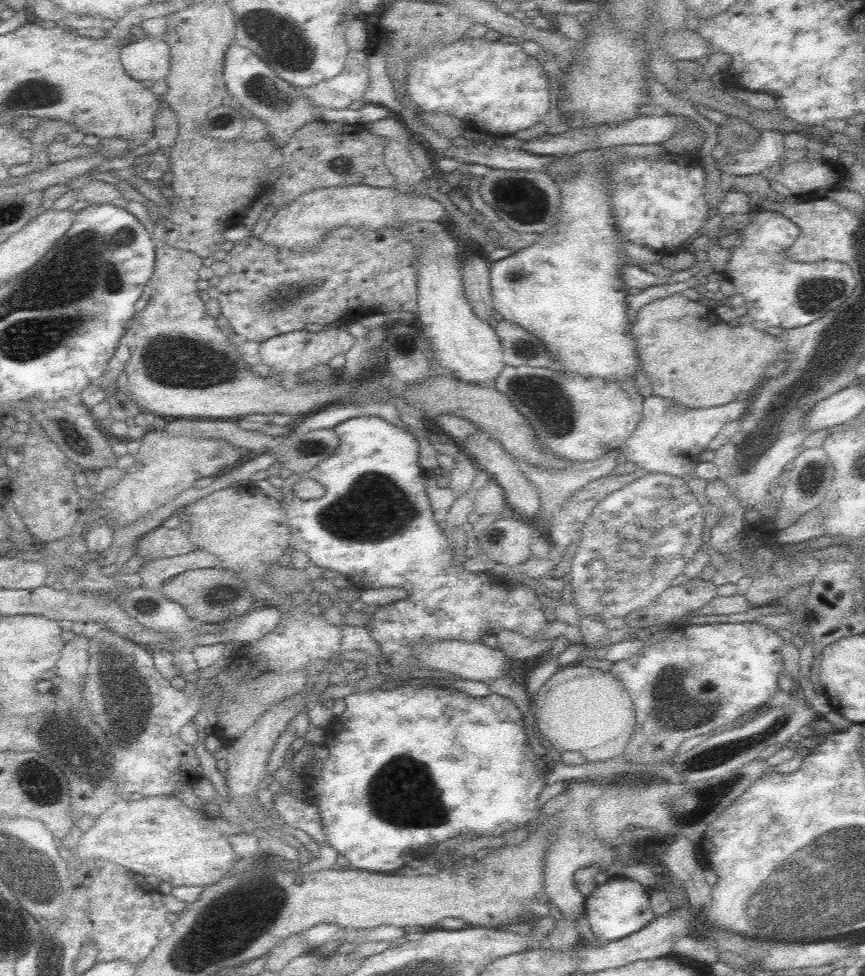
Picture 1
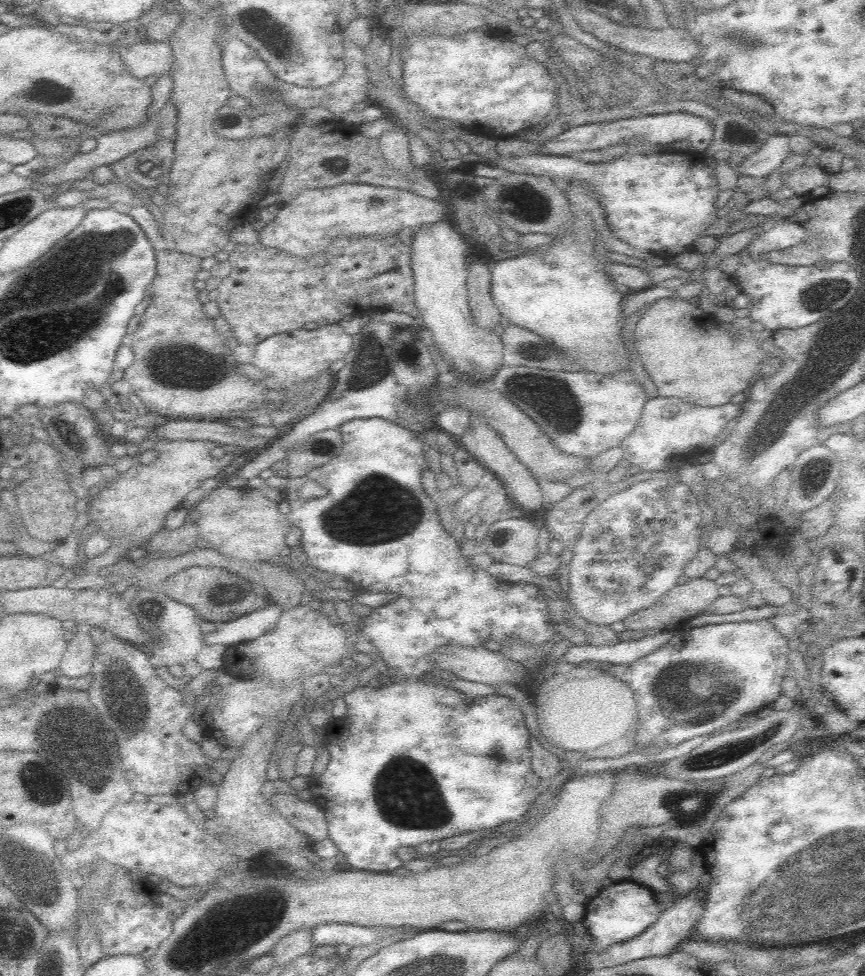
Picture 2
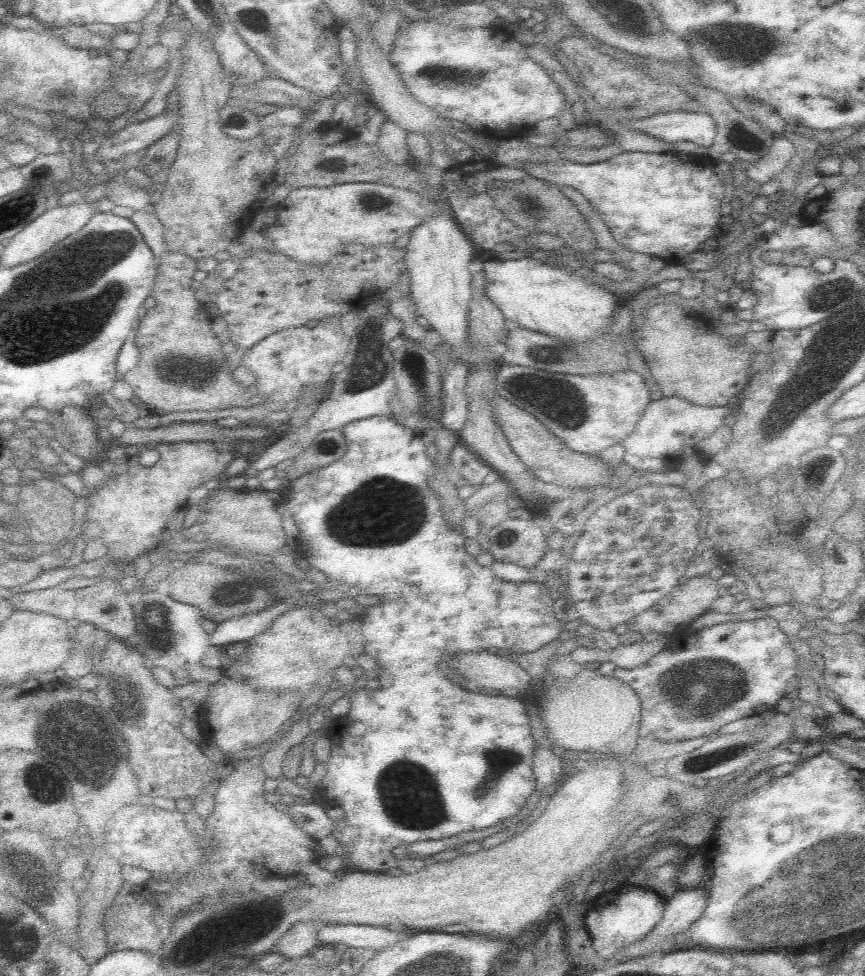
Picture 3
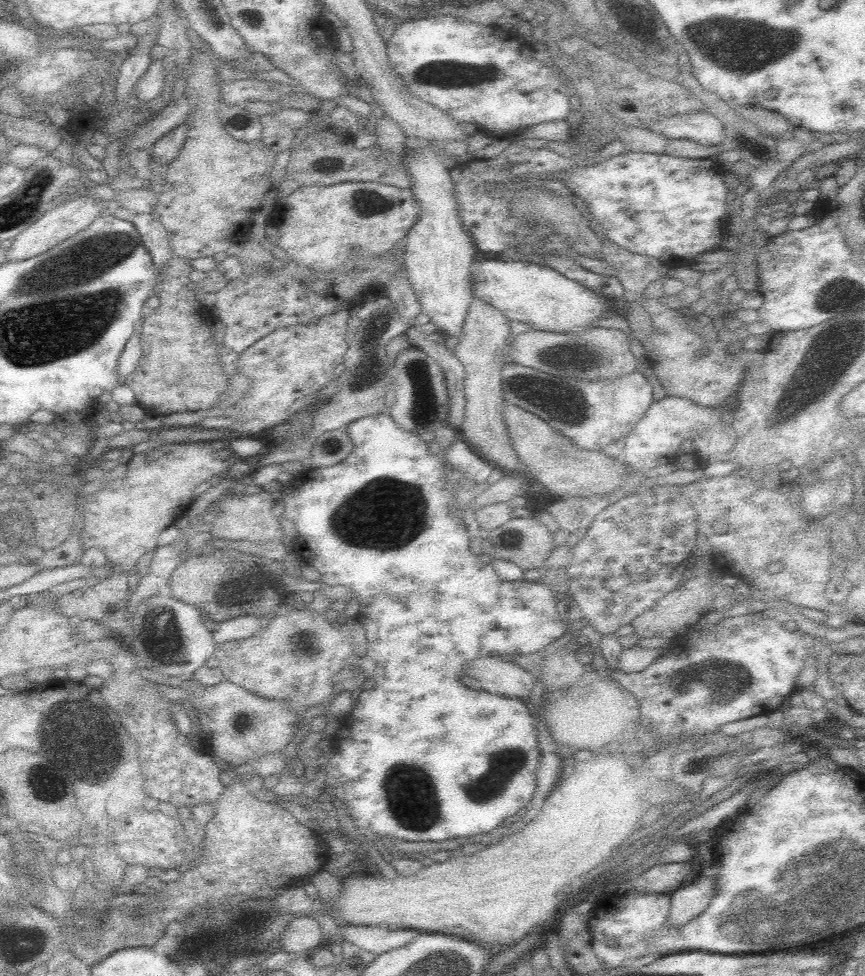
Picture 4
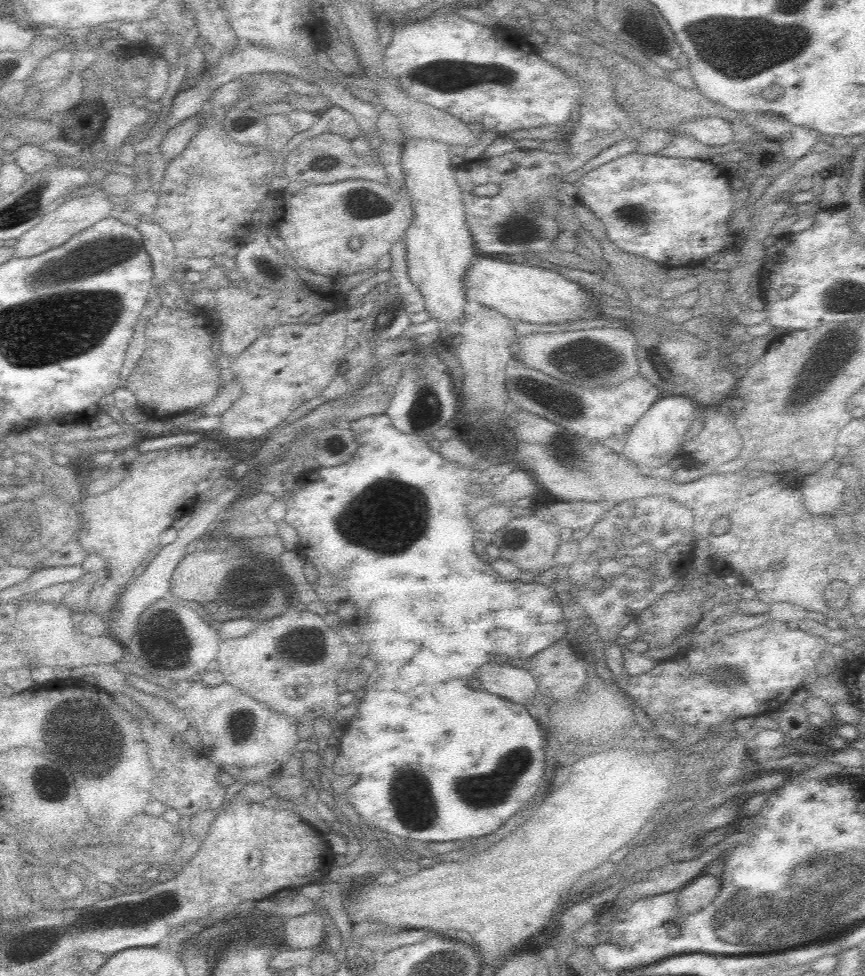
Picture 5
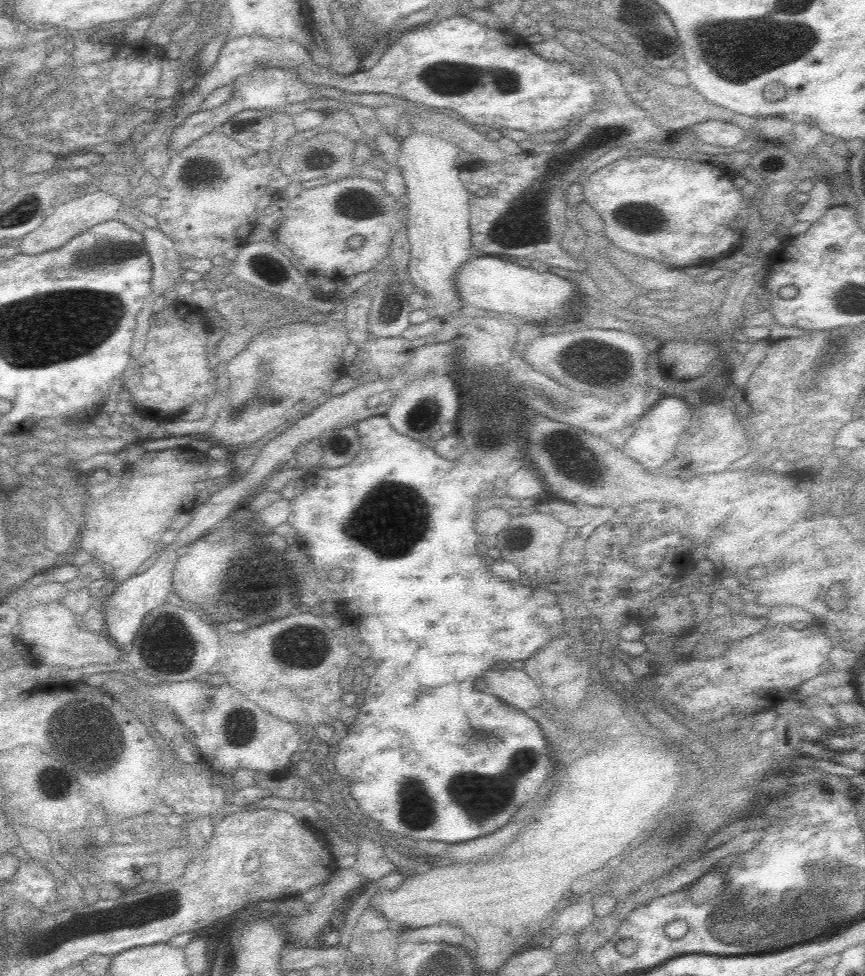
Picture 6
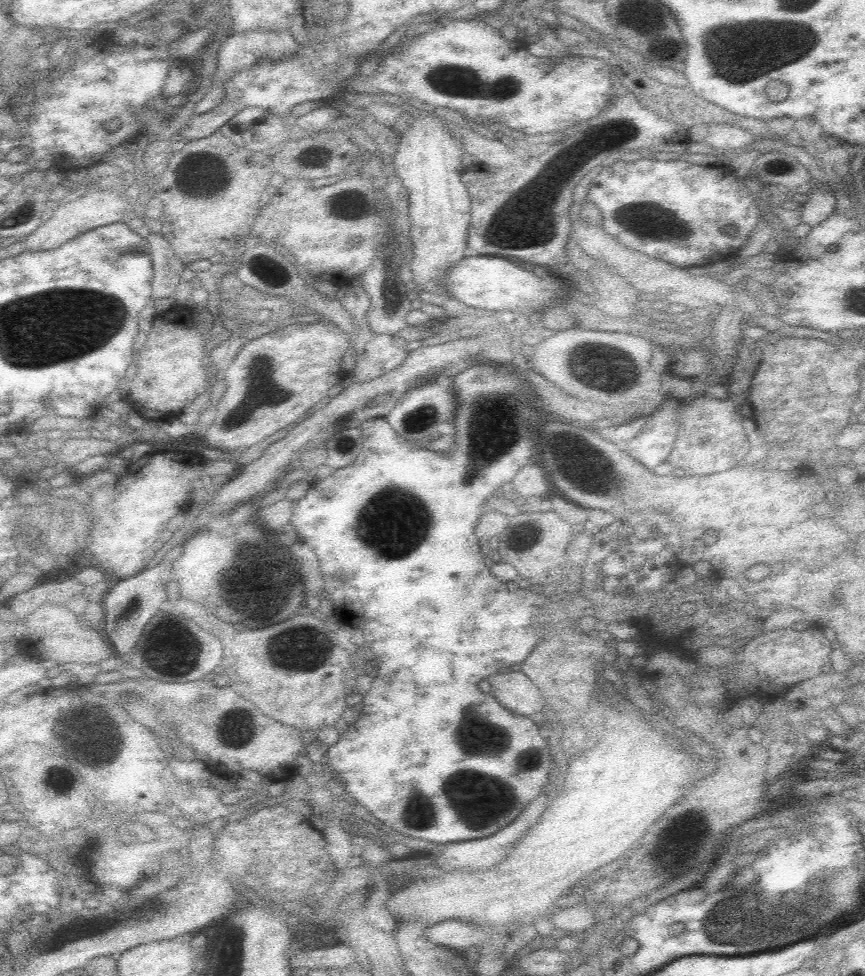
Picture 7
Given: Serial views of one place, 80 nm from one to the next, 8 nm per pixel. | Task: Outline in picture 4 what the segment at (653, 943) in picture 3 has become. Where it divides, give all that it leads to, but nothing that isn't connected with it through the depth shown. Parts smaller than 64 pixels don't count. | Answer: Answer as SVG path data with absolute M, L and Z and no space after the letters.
M701 876L676 888L668 913L669 926L682 926L704 912L715 893L715 879Z

